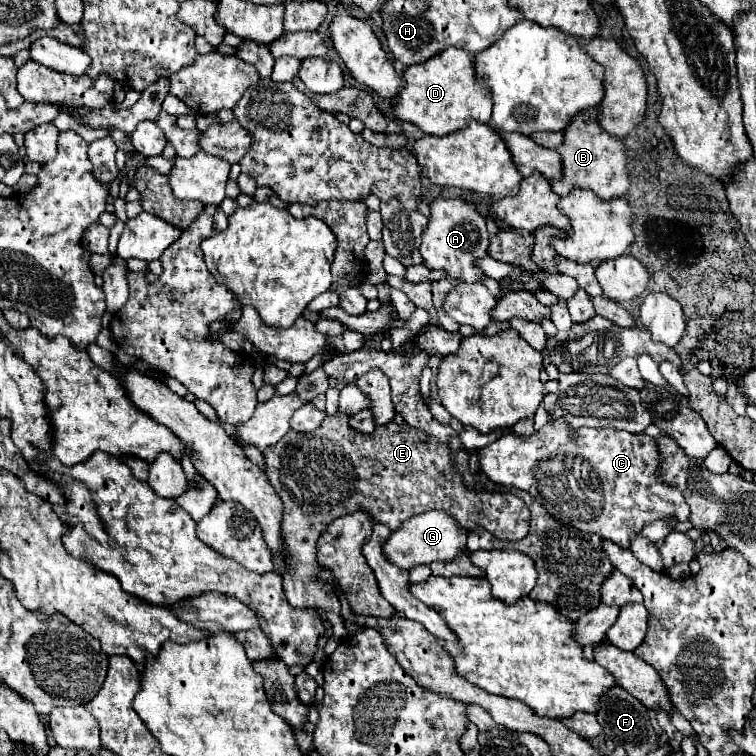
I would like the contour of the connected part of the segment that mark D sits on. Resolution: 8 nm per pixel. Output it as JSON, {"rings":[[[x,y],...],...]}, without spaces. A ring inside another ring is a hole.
{"rings":[[[447,48],[423,64],[413,64],[405,72],[405,86],[395,98],[395,116],[419,126],[425,134],[447,136],[469,126],[469,122],[491,120],[491,94],[477,80],[475,56],[461,48]]]}

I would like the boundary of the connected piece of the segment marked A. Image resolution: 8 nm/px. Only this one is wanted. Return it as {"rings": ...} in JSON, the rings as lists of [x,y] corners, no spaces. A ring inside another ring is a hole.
{"rings":[[[435,198],[431,202],[431,218],[423,230],[423,240],[419,246],[419,252],[429,268],[443,268],[451,278],[477,282],[479,270],[473,264],[477,258],[487,256],[487,246],[489,234],[485,228],[485,218],[473,204],[463,198]]]}

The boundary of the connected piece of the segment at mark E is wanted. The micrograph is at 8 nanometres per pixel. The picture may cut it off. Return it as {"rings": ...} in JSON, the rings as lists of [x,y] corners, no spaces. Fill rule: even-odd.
{"rings":[[[327,416],[317,428],[317,432],[301,434],[289,430],[275,446],[269,446],[263,452],[265,458],[265,474],[269,484],[283,500],[283,544],[285,544],[285,570],[283,570],[283,590],[295,608],[323,608],[325,616],[331,624],[333,638],[343,640],[347,636],[343,618],[339,614],[341,604],[329,584],[319,582],[319,564],[317,564],[317,540],[327,530],[327,526],[341,516],[353,512],[367,512],[375,522],[387,524],[391,530],[397,530],[407,518],[415,514],[423,514],[429,510],[441,510],[455,518],[455,522],[471,532],[475,528],[485,528],[493,536],[501,540],[521,540],[529,532],[529,508],[525,502],[515,494],[501,494],[501,492],[485,492],[485,490],[471,490],[463,484],[461,472],[455,468],[451,458],[451,448],[447,442],[439,442],[437,438],[409,428],[405,422],[387,422],[377,426],[375,432],[363,434],[349,426],[349,416]]]}

